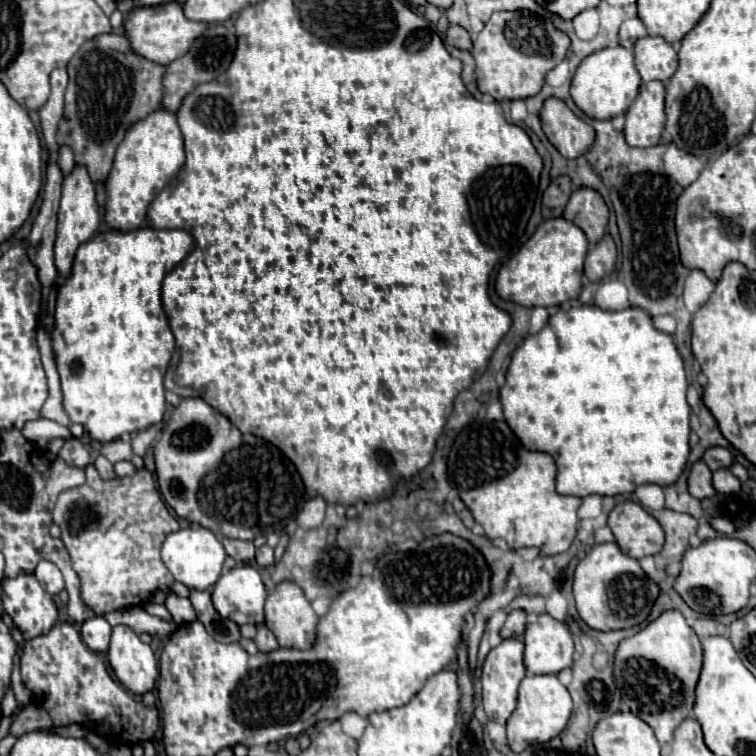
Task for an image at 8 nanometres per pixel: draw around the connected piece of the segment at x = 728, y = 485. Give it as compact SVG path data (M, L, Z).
M730 469L714 471L714 489L718 493L736 493L740 491L740 481L732 475Z

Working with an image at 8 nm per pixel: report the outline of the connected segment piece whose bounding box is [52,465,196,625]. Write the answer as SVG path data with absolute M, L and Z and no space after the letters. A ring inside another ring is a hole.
M88 465L86 483L62 491L52 517L62 531L72 567L80 575L82 601L92 607L96 615L144 605L152 593L160 589L168 595L166 607L178 625L196 621L192 603L170 593L174 577L162 563L160 549L166 535L178 531L180 525L164 505L150 471L142 469L132 477L102 479L94 465Z

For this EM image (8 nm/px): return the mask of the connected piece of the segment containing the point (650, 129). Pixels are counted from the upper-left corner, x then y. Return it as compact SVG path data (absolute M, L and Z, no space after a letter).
M662 81L642 83L636 101L626 113L624 135L630 147L652 147L660 143L666 123L664 95L666 89Z

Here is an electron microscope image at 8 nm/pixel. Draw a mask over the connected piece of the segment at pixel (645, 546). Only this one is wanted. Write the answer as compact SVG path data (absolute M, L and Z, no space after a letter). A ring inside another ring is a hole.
M634 501L620 503L612 509L608 527L612 529L618 547L622 547L622 553L634 559L656 555L664 547L660 523Z

